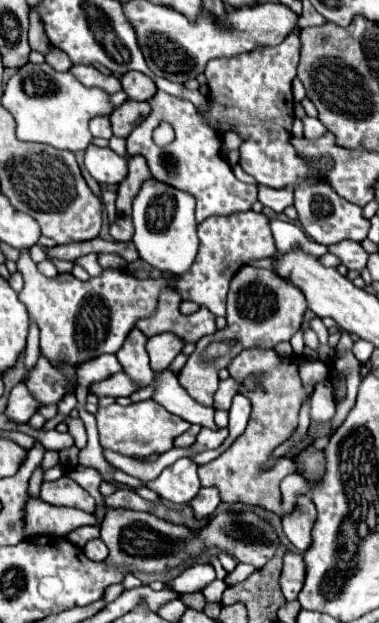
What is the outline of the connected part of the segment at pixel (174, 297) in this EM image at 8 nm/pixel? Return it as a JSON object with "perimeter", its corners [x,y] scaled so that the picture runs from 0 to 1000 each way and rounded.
{"perimeter":[[[441,464],[420,477],[414,506],[398,506],[388,512],[372,512],[356,525],[367,525],[388,541],[420,538],[420,535],[456,535],[488,551],[515,551],[541,538],[557,538],[573,531],[567,525],[567,506],[530,493],[525,499],[504,506],[483,506],[472,499],[478,477],[472,470]]]}

